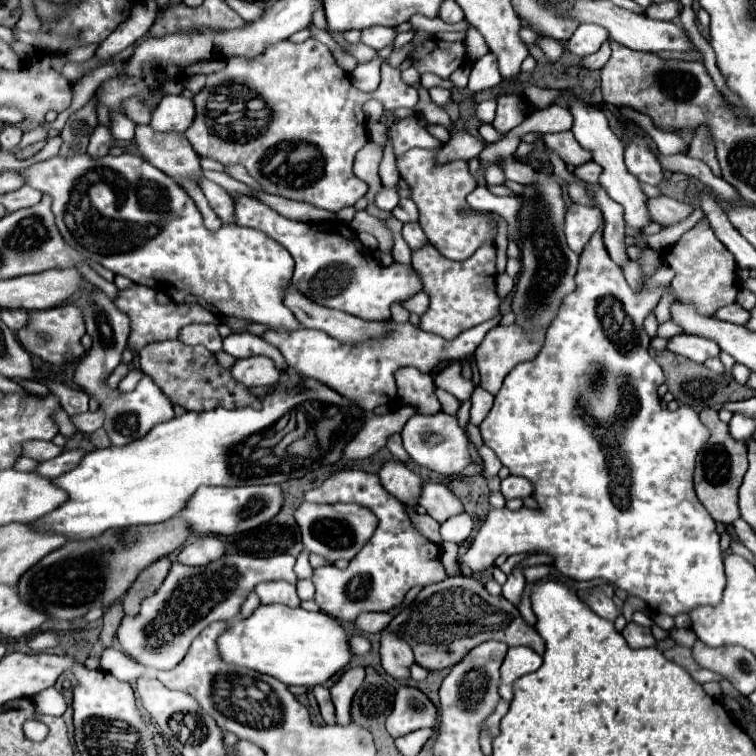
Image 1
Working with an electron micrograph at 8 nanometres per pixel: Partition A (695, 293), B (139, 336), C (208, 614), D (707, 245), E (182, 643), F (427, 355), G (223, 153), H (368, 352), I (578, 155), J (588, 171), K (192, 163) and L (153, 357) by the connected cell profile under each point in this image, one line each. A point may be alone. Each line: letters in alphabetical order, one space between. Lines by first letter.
A D
B
C E
F H
G
I
J
K
L

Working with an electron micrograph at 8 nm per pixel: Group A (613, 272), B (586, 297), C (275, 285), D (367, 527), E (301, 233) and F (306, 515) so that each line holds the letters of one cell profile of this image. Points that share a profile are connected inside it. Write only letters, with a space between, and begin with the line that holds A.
A B
C
D F
E

